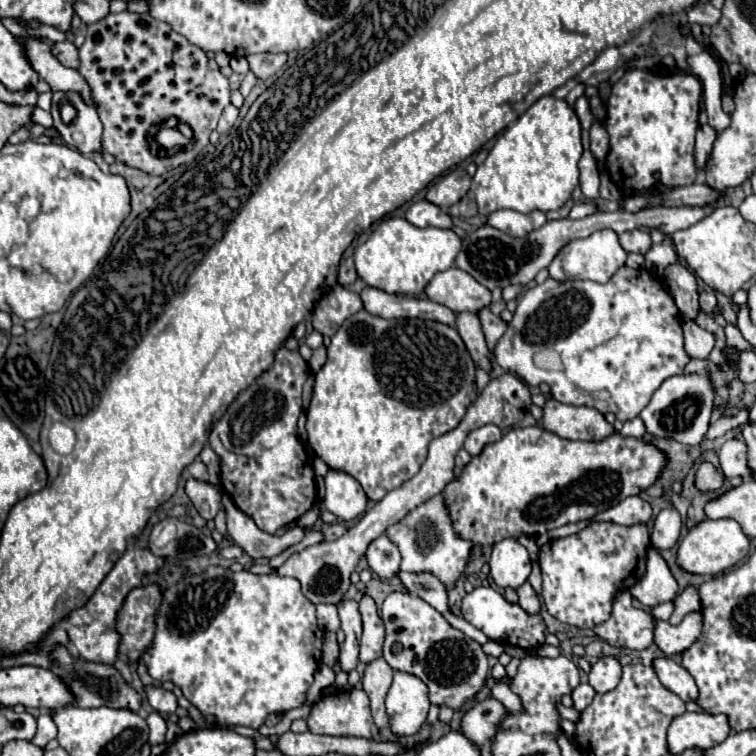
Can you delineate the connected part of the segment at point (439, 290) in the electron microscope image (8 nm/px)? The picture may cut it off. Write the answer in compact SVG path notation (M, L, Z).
M450 267L444 273L436 273L436 277L428 281L428 289L424 289L424 293L430 301L446 305L456 313L476 313L478 309L488 307L492 303L492 293L458 267Z

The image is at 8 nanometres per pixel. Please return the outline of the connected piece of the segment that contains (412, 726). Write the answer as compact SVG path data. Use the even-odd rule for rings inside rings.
M394 673L394 681L386 695L390 713L390 729L400 735L418 733L428 715L428 687L410 673Z

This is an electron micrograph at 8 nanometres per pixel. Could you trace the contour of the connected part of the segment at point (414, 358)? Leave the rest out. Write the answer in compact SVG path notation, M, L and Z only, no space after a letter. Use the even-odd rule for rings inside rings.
M358 311L356 315L348 317L342 327L336 331L336 335L332 337L332 343L328 347L328 361L324 363L324 367L316 373L316 383L314 383L314 393L312 393L312 401L308 407L308 421L306 421L306 431L308 431L308 443L310 447L316 451L316 455L330 467L330 469L338 469L344 471L348 475L352 475L364 489L364 493L368 495L370 501L380 501L388 491L400 487L404 481L408 481L410 477L414 477L424 459L426 459L426 449L428 443L434 437L440 437L448 431L452 431L464 417L466 409L474 403L476 399L476 379L474 379L474 363L464 347L464 341L460 339L458 331L454 327L436 323L436 321L424 321L424 319L382 319L376 315L370 315L368 311Z

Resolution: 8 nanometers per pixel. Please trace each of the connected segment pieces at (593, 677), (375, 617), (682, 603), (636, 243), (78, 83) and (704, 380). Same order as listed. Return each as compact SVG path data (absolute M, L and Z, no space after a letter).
M600 657L594 665L592 671L588 675L590 685L598 691L598 693L606 693L612 691L622 675L622 665L618 663L618 659L614 657Z
M364 595L360 599L360 615L364 623L364 633L360 639L360 655L358 655L358 661L364 665L372 663L376 657L382 657L382 645L386 639L384 623L376 611L378 609L374 599L370 595Z
M686 587L686 591L682 595L678 595L674 599L674 603L676 603L676 609L674 609L672 617L668 619L670 625L678 625L688 613L700 611L700 597L698 597L698 591L694 587Z
M634 229L634 231L626 231L626 233L620 235L620 245L628 253L640 253L640 255L644 255L652 247L652 239L650 239L648 231Z
M22 39L22 41L32 67L52 87L52 91L78 91L84 97L84 101L92 105L92 97L86 81L80 77L76 69L68 69L60 65L60 61L52 55L48 43L40 43L36 39Z
M682 373L662 381L662 385L652 395L648 407L640 413L646 431L656 437L670 437L686 445L700 445L706 437L708 423L714 411L716 391L708 373Z

